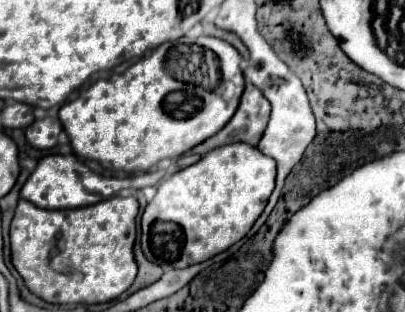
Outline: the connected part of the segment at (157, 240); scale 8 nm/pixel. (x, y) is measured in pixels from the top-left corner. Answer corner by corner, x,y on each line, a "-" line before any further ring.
230,143
212,149
198,163
180,169
158,185
158,193
146,205
140,219
146,259
182,269
226,251
240,241
260,217
274,191
274,181
276,163
256,147

